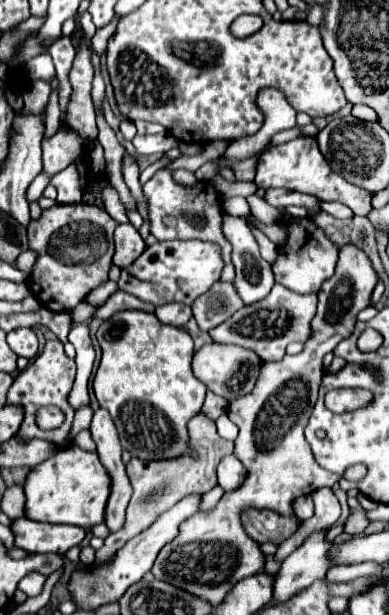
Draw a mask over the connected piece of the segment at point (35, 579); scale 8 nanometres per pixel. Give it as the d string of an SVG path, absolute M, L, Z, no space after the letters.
M27 573L21 581L19 581L19 589L23 591L23 593L27 593L27 597L35 597L35 595L39 595L41 591L43 591L43 585L45 585L45 581L47 581L47 577L45 575L41 575L41 573Z

